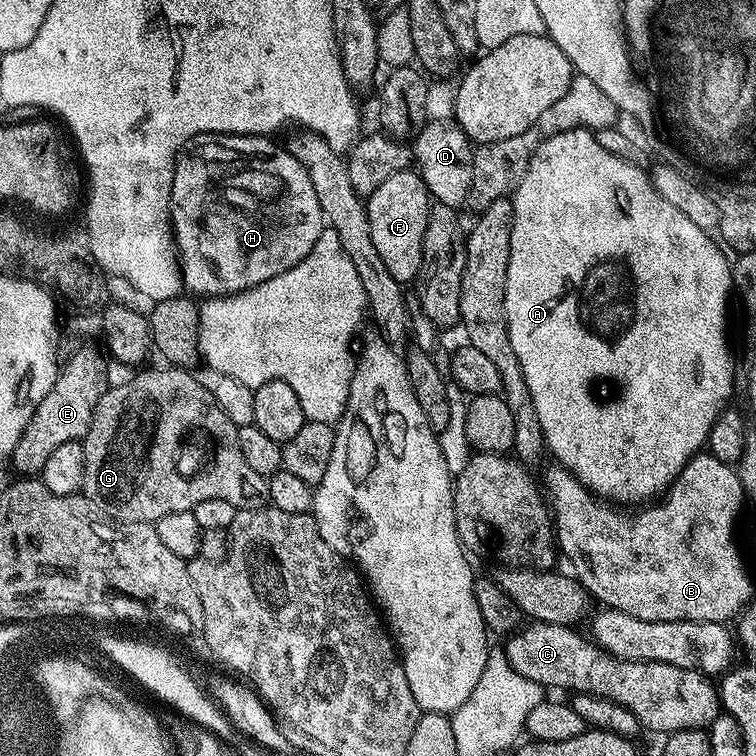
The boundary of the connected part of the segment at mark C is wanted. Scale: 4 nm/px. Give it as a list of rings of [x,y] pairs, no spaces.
[[[528,622],[516,629],[507,637],[508,640],[502,645],[504,656],[518,670],[518,674],[530,678],[530,682],[538,682],[545,689],[565,688],[568,694],[577,692],[589,692],[602,698],[610,698],[618,702],[620,706],[626,706],[634,718],[638,718],[641,729],[659,734],[677,732],[687,728],[707,729],[714,717],[719,716],[722,709],[720,706],[720,694],[717,685],[703,672],[695,668],[679,668],[670,666],[666,662],[642,662],[641,660],[623,660],[614,654],[610,654],[605,648],[596,645],[596,641],[584,636],[575,627],[567,624],[541,624]]]

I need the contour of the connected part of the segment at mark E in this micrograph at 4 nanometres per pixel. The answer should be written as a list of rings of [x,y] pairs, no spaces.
[[[81,346],[75,354],[63,361],[62,367],[56,373],[54,386],[50,386],[50,394],[42,398],[18,446],[14,446],[12,451],[10,464],[20,471],[17,473],[21,477],[32,478],[39,474],[42,466],[46,466],[46,458],[50,458],[50,454],[63,443],[83,441],[90,430],[90,422],[94,418],[98,398],[102,398],[102,394],[106,391],[104,371],[107,370],[109,361],[105,359],[102,352],[101,356],[98,349]]]

